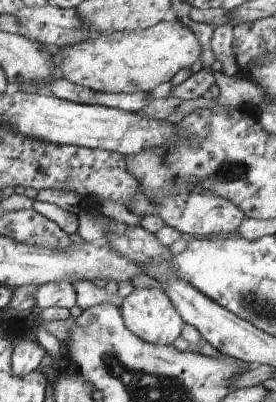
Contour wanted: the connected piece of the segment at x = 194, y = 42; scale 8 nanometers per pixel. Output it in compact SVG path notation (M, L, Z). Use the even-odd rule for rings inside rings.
M170 17L160 21L157 25L134 32L116 32L109 36L99 36L91 40L83 40L65 46L65 57L61 63L61 71L69 81L101 91L101 93L149 93L156 87L173 81L177 73L191 67L201 57L201 43L197 35L181 20Z

